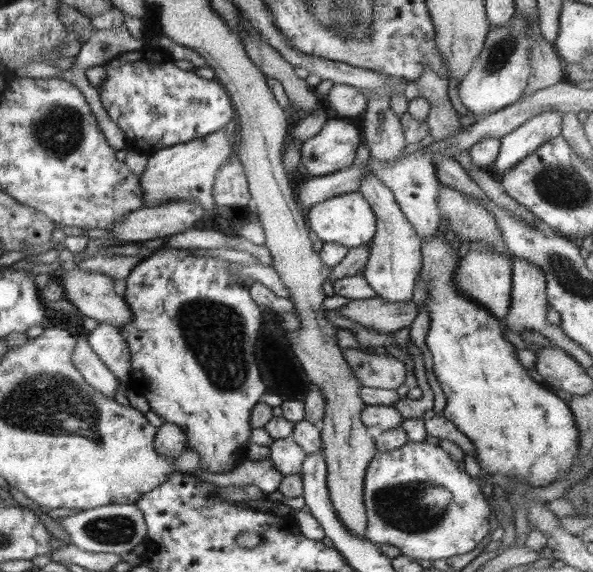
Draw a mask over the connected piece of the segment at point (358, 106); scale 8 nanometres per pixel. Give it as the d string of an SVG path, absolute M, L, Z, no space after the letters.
M336 84L324 97L324 104L338 118L357 120L367 107L367 96L355 86Z

